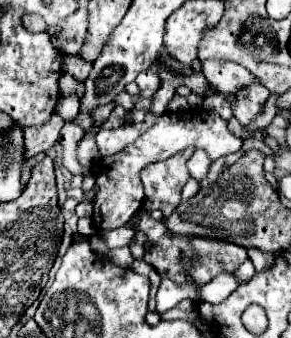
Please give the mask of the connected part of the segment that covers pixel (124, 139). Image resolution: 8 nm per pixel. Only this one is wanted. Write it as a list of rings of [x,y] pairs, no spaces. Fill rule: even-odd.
[[[147,112],[143,123],[131,122],[121,128],[115,128],[115,130],[99,130],[95,136],[99,156],[117,154],[119,150],[123,150],[125,146],[135,142],[145,130],[151,128],[158,118],[159,115]]]

